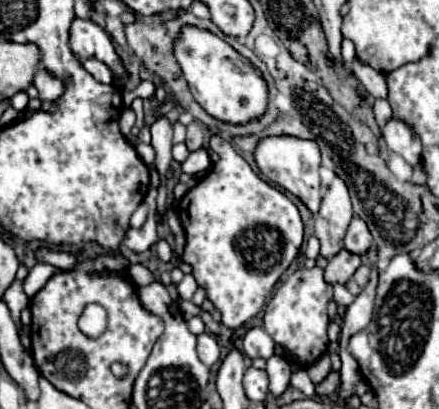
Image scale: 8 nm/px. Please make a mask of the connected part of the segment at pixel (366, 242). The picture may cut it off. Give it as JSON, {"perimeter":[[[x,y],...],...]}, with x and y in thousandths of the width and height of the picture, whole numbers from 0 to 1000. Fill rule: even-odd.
{"perimeter":[[[809,531],[786,575],[786,609],[822,623],[831,633],[831,619],[845,594],[850,594],[850,584],[845,584],[845,565],[836,565],[836,545],[827,545],[827,535]]]}

